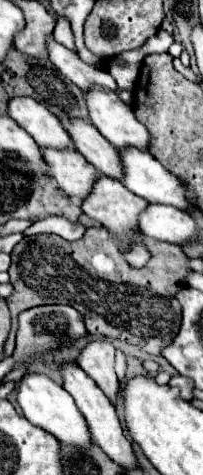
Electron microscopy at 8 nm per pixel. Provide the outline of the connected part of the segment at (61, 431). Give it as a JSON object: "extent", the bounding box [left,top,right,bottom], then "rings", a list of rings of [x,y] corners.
{"extent":[16,374,90,448],"rings":[[[24,374],[18,388],[16,388],[16,400],[24,412],[24,416],[40,428],[46,428],[46,432],[52,432],[54,438],[66,446],[76,446],[76,448],[88,448],[90,446],[90,432],[86,428],[84,416],[78,412],[74,398],[58,386],[54,380],[50,380],[44,374]]]}

